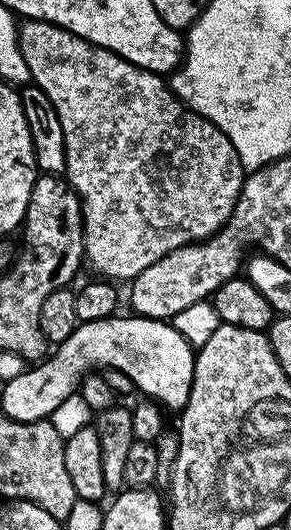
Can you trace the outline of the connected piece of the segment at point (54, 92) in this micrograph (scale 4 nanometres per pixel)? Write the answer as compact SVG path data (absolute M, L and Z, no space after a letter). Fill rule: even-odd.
M24 19L18 25L19 49L21 58L25 58L25 66L29 66L31 75L30 83L39 88L53 102L53 110L57 110L57 122L61 122L61 131L65 133L65 162L67 170L65 179L72 190L79 196L83 203L83 255L86 263L91 264L92 273L106 278L111 282L130 282L135 279L141 270L153 266L165 254L177 250L186 244L198 244L201 240L207 240L215 232L220 232L223 225L233 214L233 206L237 206L237 198L241 194L241 186L245 179L245 169L237 150L233 150L233 142L229 142L227 135L213 122L209 122L204 116L198 116L193 109L175 97L170 83L160 73L150 72L117 54L113 54L104 48L97 48L94 44L85 42L85 38L77 38L69 30L65 30L56 24L50 24L48 20Z

